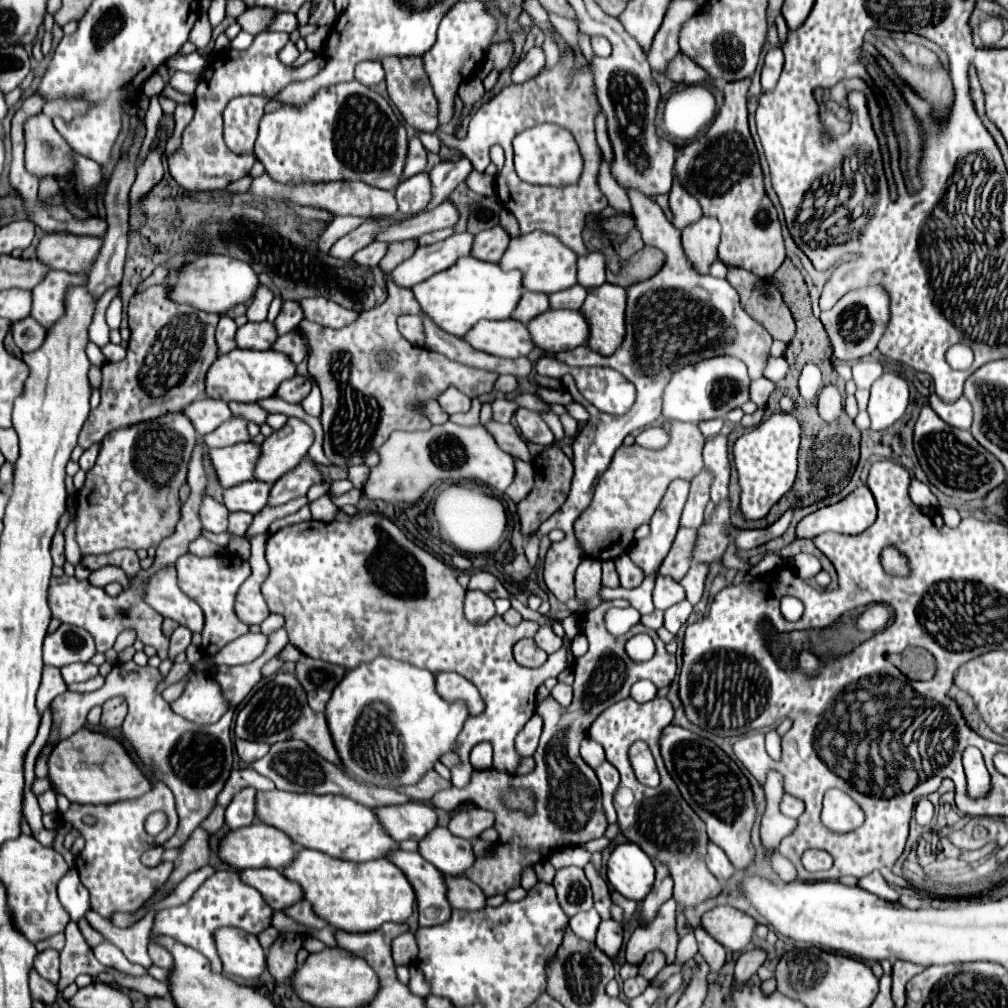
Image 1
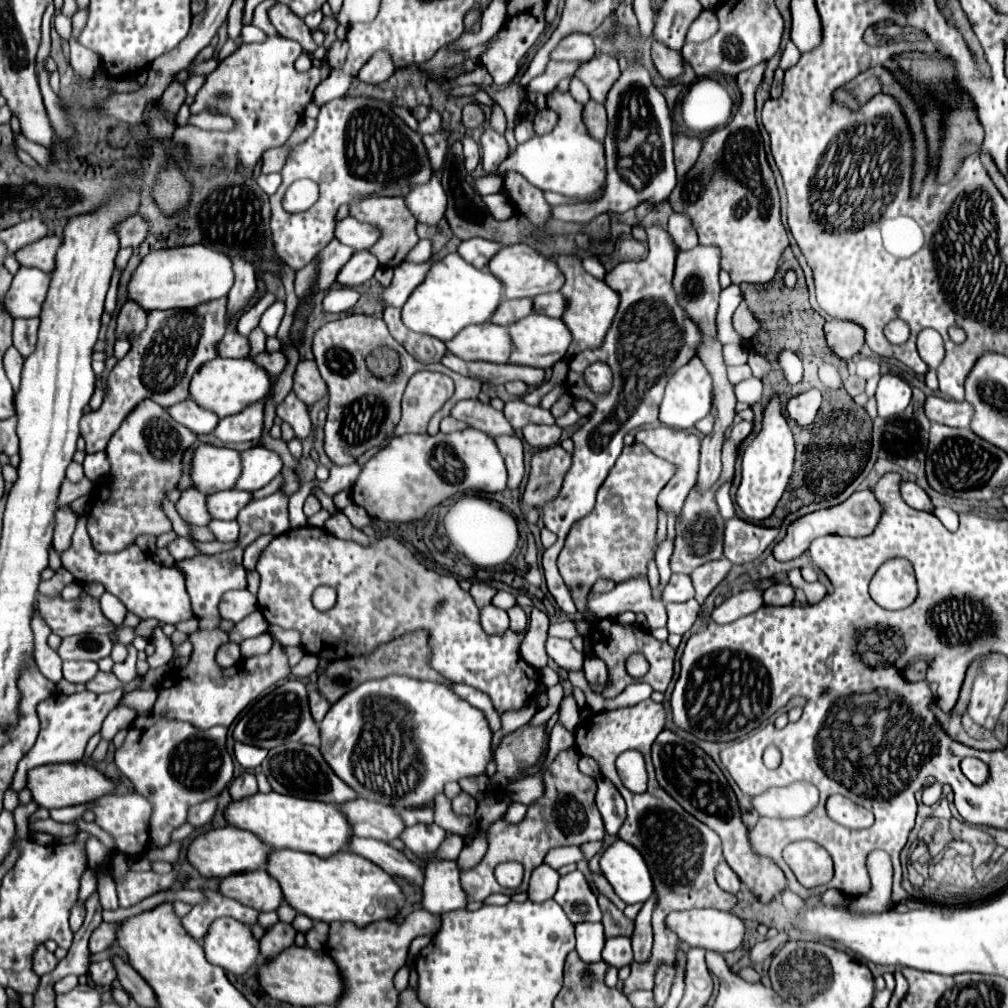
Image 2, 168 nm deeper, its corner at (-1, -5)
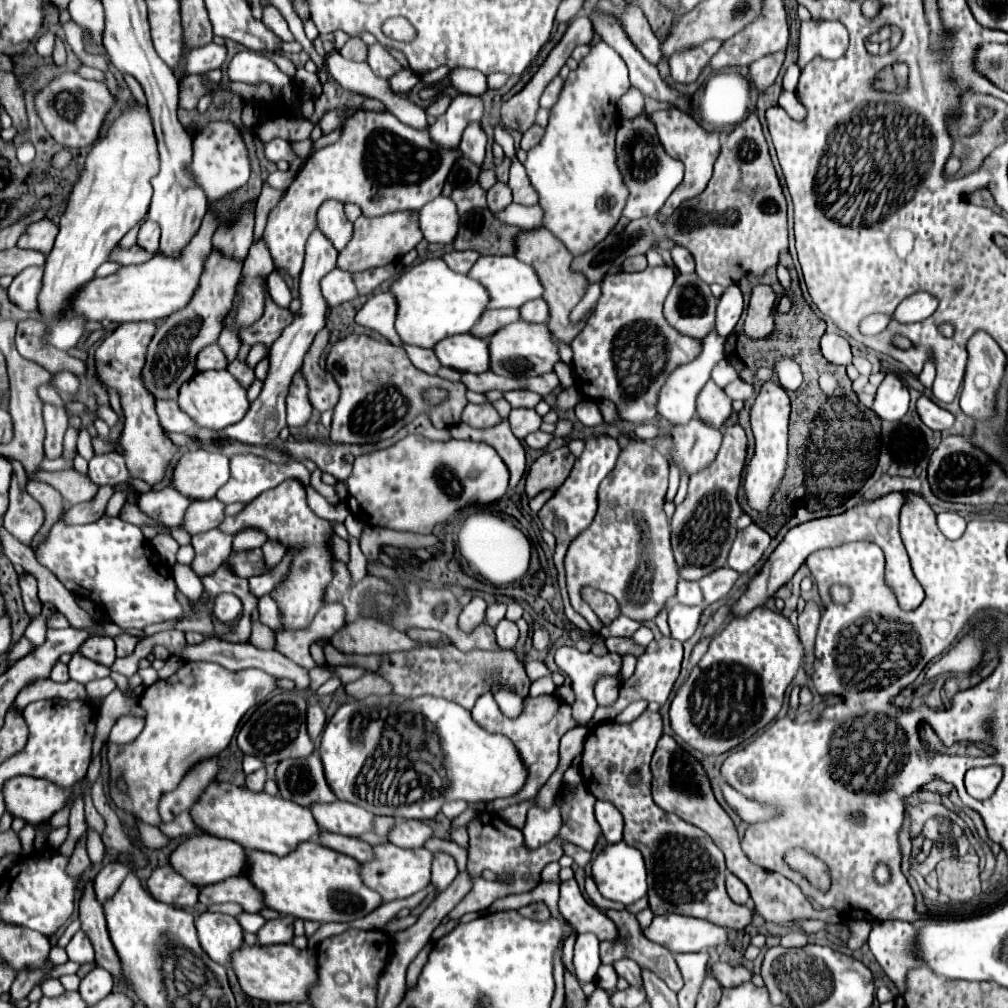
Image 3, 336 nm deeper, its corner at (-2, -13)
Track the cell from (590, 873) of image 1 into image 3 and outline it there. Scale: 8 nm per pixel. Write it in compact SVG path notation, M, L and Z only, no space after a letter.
M606 910L606 916L616 924L616 928L618 928L618 938L616 938L616 940L600 942L600 958L602 958L602 964L612 964L612 962L618 960L618 958L632 958L634 962L638 962L638 964L644 966L644 968L650 968L658 978L662 978L670 990L680 992L680 988L684 986L684 980L682 980L680 968L678 968L674 956L672 956L664 946L654 944L654 942L650 942L650 940L644 936L644 932L642 932L640 926L638 926L636 916L630 914L628 910L622 910L622 912Z

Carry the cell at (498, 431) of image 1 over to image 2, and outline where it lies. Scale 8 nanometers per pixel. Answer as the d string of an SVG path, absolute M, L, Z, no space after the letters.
M477 398L457 402L455 408L451 410L451 416L489 434L491 438L501 436L501 434L513 434L513 428L503 416L503 412L495 410L491 404L479 402Z

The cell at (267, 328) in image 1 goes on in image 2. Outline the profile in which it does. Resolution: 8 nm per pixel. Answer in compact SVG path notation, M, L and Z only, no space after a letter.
M227 332L221 338L221 344L217 344L217 354L221 358L245 358L249 354L247 338L243 338L239 332Z

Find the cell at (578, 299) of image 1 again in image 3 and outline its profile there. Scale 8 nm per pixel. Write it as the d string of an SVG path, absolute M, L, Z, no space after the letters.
M538 298L538 300L532 300L530 304L524 304L520 308L520 316L526 322L542 322L542 324L546 324L548 318L550 318L550 310L548 310L548 304L542 298Z

